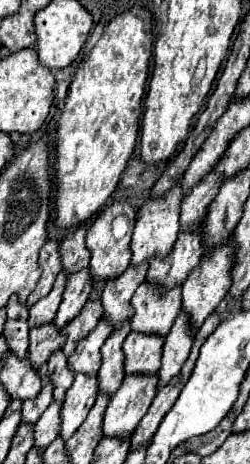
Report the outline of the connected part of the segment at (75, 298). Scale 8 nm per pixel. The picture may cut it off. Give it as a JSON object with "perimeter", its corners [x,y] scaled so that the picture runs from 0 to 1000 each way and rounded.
{"perimeter":[[[324,582],[316,591],[292,591],[284,599],[268,599],[268,616],[252,629],[252,647],[244,659],[228,668],[228,681],[212,690],[212,698],[244,711],[260,698],[276,698],[340,659],[356,629],[364,629],[364,595],[356,582]]]}

